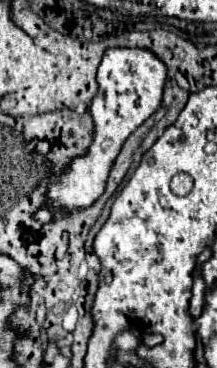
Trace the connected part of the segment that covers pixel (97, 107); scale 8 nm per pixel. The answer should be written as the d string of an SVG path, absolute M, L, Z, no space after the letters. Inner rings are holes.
M108 49L98 67L98 93L90 105L90 113L94 119L94 137L84 155L78 155L70 161L68 169L48 183L42 207L34 213L34 219L42 223L50 223L54 219L52 209L60 211L78 211L96 203L96 199L106 189L108 173L128 139L128 135L140 127L162 103L162 89L166 83L166 65L150 51L134 51L134 49Z

